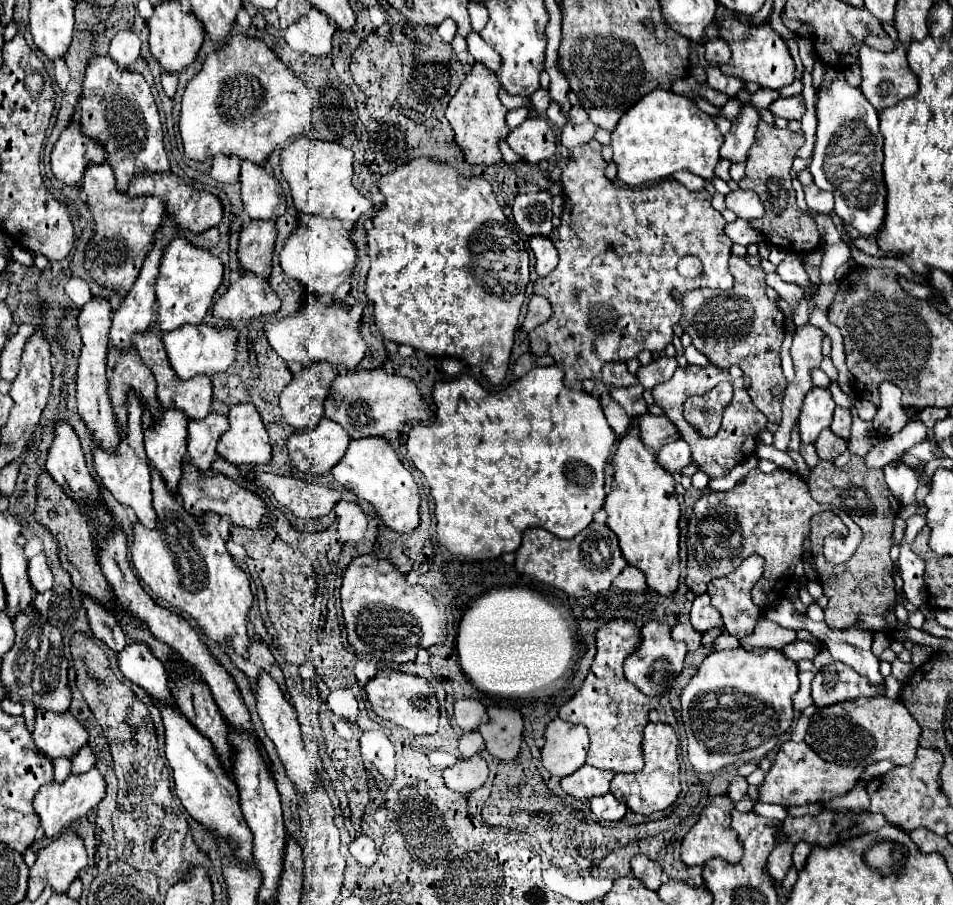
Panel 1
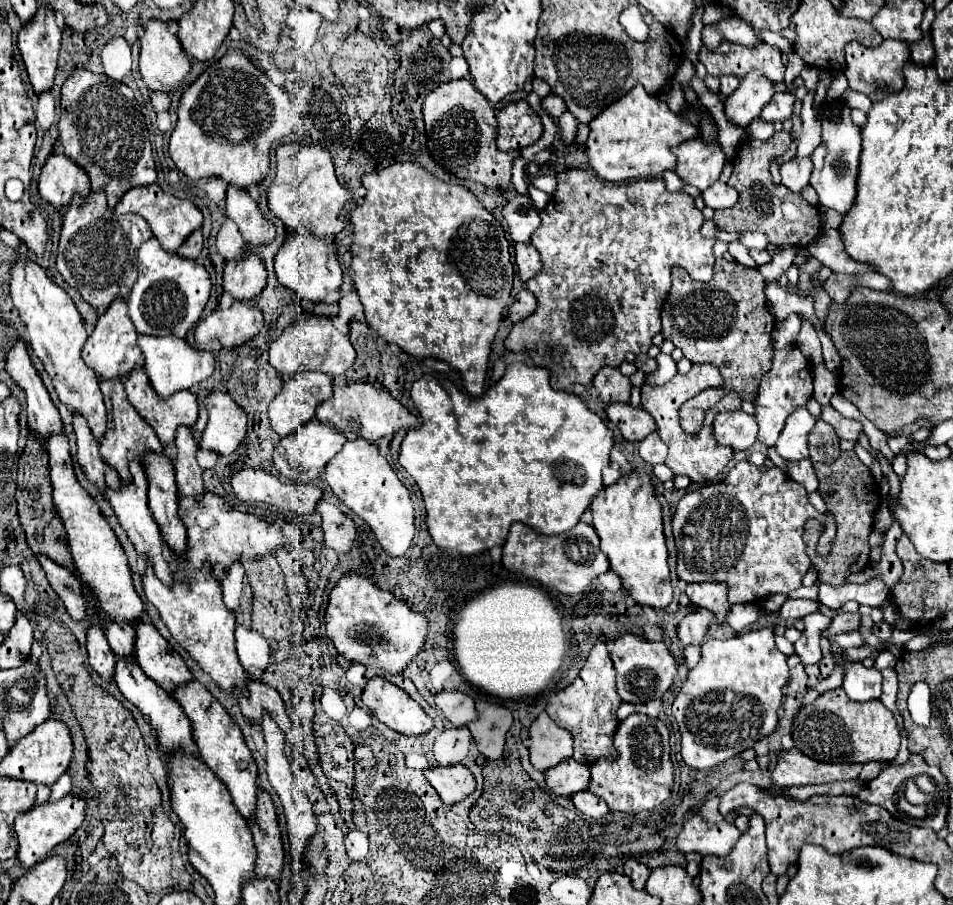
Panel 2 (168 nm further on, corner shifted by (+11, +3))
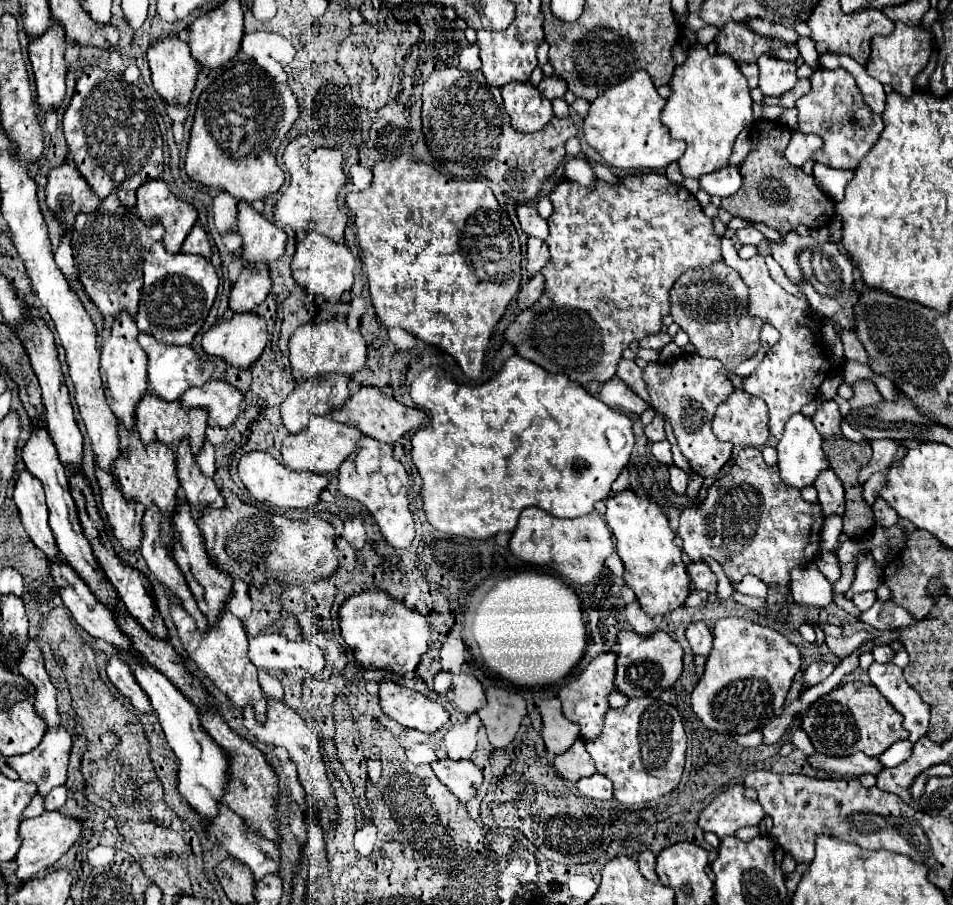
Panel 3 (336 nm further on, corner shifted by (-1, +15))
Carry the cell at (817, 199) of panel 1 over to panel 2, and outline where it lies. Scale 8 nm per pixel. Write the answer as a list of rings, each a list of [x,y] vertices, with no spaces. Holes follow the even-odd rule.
[[[789,158],[781,164],[781,178],[783,186],[787,186],[791,192],[803,192],[809,186],[809,176],[811,176],[811,158]]]

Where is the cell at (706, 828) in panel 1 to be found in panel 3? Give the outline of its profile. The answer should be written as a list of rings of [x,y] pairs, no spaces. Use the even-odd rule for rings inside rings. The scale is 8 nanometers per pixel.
[[[743,784],[721,792],[699,814],[699,826],[705,832],[715,832],[719,838],[731,836],[737,828],[743,826],[759,826],[765,818],[765,812],[757,800],[747,800],[743,792]]]

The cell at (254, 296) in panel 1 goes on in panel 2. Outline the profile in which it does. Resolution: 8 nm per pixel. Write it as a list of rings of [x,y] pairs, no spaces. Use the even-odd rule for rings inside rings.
[[[233,300],[229,308],[215,308],[195,328],[197,346],[203,348],[211,338],[219,338],[225,348],[237,348],[263,328],[263,312],[253,302]]]

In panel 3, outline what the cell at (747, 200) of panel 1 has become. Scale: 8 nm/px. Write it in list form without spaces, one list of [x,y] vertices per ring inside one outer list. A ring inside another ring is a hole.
[[[725,166],[725,168],[717,170],[717,172],[711,172],[711,174],[701,176],[699,182],[701,182],[701,188],[709,196],[727,198],[727,196],[735,194],[741,188],[741,174],[733,166]]]

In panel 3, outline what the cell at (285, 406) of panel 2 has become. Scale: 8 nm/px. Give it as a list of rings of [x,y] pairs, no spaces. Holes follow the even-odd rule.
[[[335,374],[335,384],[315,378],[297,384],[281,404],[283,424],[291,434],[307,428],[311,416],[329,416],[349,400],[349,376]]]

